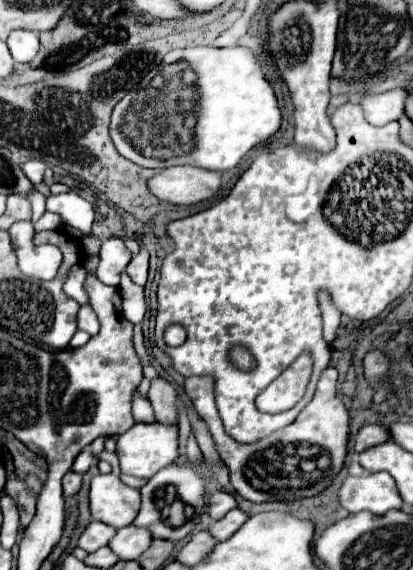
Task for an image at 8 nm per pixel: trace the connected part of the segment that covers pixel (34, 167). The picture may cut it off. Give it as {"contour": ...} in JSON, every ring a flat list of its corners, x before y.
{"contour":[[28,160,26,164,22,164,22,172,28,176,28,180,32,184,40,184,42,182,44,170,46,170,46,166,40,160]]}

